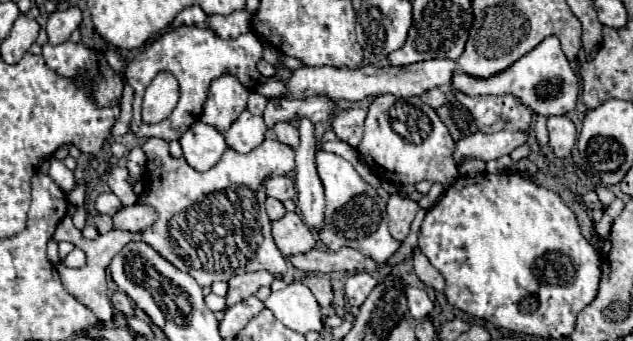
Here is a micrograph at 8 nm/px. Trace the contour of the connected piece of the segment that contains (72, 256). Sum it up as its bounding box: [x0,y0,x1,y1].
[62,248,86,268]

